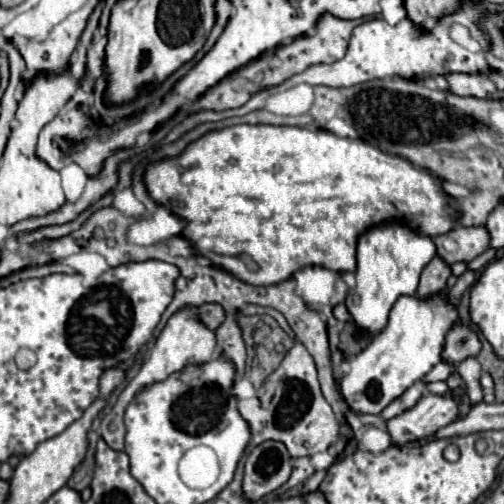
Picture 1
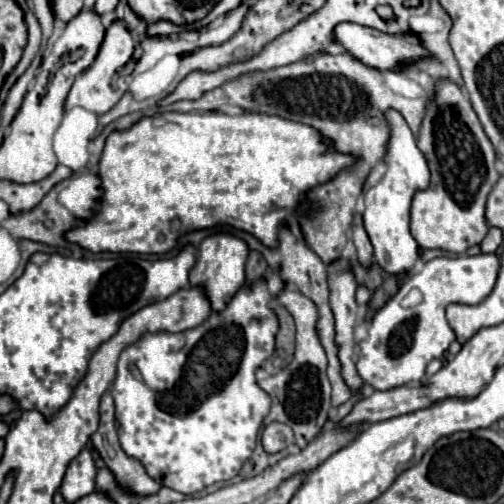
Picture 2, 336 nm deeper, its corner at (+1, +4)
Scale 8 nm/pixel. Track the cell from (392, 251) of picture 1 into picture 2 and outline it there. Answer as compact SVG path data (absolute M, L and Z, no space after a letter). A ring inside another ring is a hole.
M389 110L387 114L389 126L391 126L391 138L389 138L389 150L385 156L385 162L389 166L387 174L365 192L365 212L363 222L365 230L369 234L369 240L373 244L373 256L379 268L385 274L413 274L413 268L419 260L419 244L409 232L409 208L411 200L417 192L427 190L429 186L429 168L423 152L419 150L409 126L397 114L395 110Z

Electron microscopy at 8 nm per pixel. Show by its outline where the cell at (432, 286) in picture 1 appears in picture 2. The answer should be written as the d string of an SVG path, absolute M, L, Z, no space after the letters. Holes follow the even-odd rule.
M439 82L437 84L437 94L433 102L427 108L427 114L423 118L421 130L419 130L419 140L417 140L419 150L429 162L431 170L431 184L427 190L417 192L413 198L411 206L411 234L419 242L423 250L445 250L453 254L465 254L467 248L479 244L489 226L485 226L485 200L499 180L499 174L495 170L495 150L489 138L485 138L483 126L469 102L469 96L455 84L451 82Z

